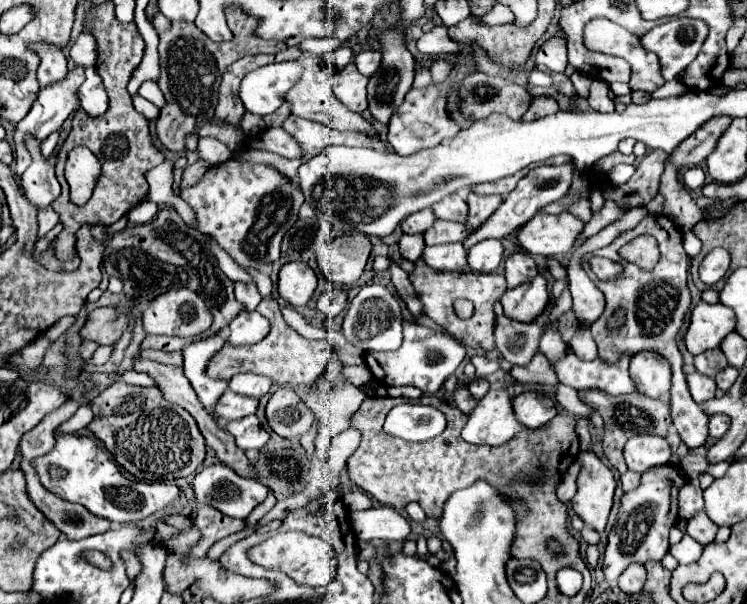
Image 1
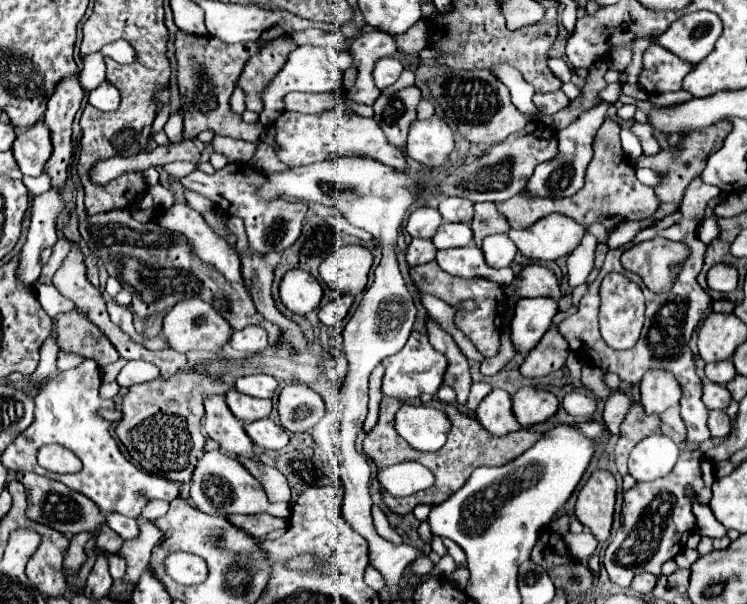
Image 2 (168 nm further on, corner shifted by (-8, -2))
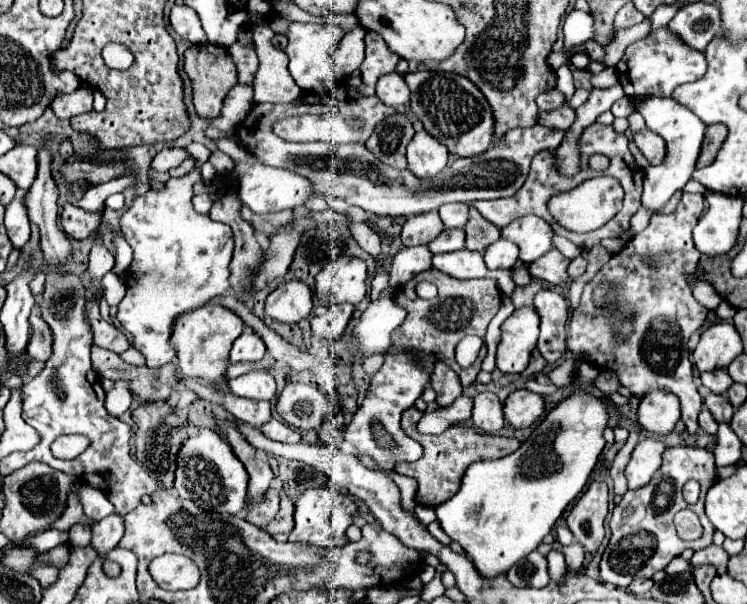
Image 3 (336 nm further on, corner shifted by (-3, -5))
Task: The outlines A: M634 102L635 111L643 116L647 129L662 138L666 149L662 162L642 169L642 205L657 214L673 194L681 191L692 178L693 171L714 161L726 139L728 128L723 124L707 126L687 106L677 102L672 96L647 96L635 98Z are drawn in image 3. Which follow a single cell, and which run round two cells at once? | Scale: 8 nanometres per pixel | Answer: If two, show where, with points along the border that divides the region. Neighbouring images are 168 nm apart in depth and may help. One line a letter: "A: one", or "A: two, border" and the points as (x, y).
A: two, border (707, 126), (704, 129), (698, 156), (694, 163), (696, 168)

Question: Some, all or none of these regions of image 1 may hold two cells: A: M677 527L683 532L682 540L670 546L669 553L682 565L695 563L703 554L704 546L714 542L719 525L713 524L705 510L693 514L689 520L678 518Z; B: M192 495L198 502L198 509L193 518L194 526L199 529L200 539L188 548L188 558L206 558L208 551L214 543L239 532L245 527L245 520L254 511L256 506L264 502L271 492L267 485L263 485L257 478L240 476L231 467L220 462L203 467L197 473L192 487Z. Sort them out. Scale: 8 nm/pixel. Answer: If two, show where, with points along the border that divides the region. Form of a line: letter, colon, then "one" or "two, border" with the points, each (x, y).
A: two, border (687, 520), (686, 531), (703, 546)
B: two, border (198, 505), (201, 503), (209, 504), (224, 514), (244, 520)

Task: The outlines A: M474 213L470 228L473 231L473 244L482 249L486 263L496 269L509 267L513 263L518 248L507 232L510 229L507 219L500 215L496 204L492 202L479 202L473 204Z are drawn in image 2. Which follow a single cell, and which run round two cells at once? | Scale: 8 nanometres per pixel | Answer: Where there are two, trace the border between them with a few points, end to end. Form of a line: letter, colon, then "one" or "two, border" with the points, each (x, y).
A: two, border (506, 234), (494, 233), (488, 235), (482, 241), (481, 248)

